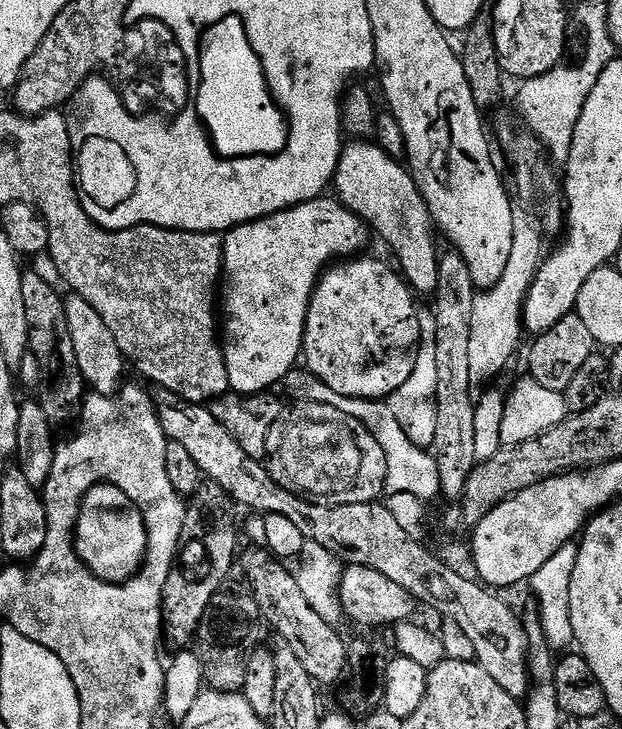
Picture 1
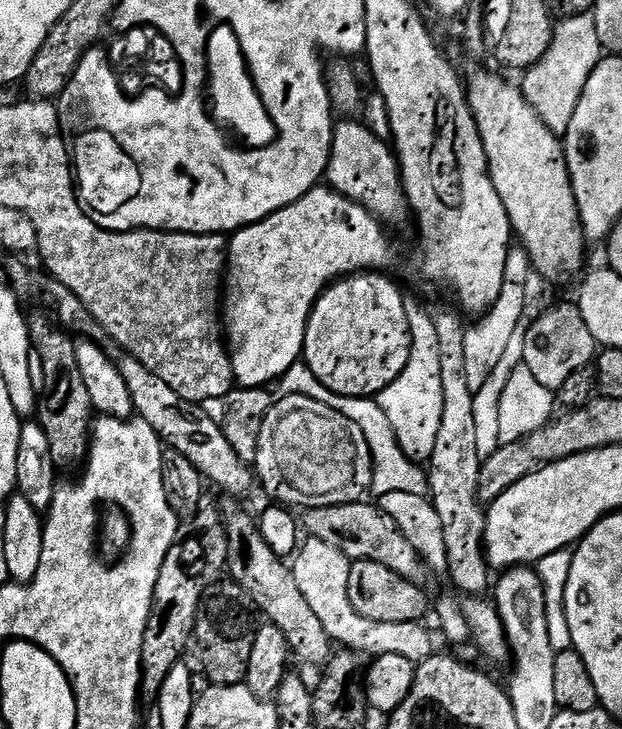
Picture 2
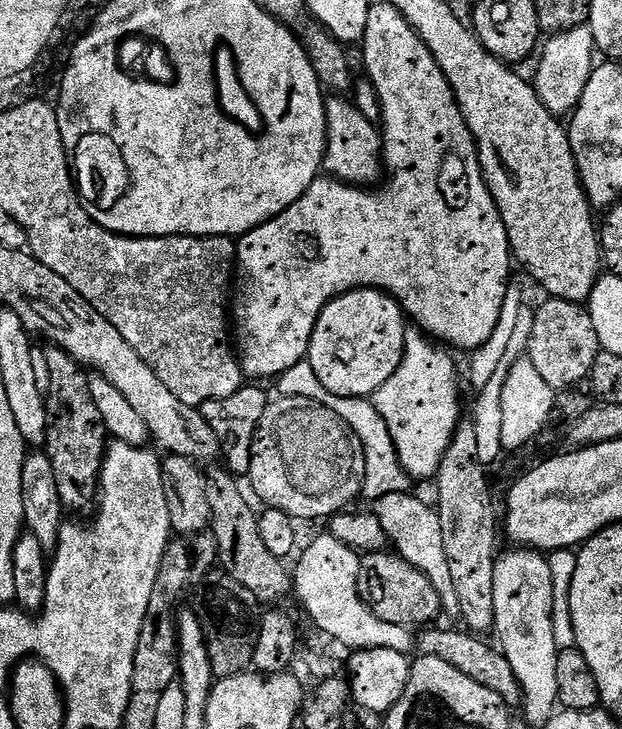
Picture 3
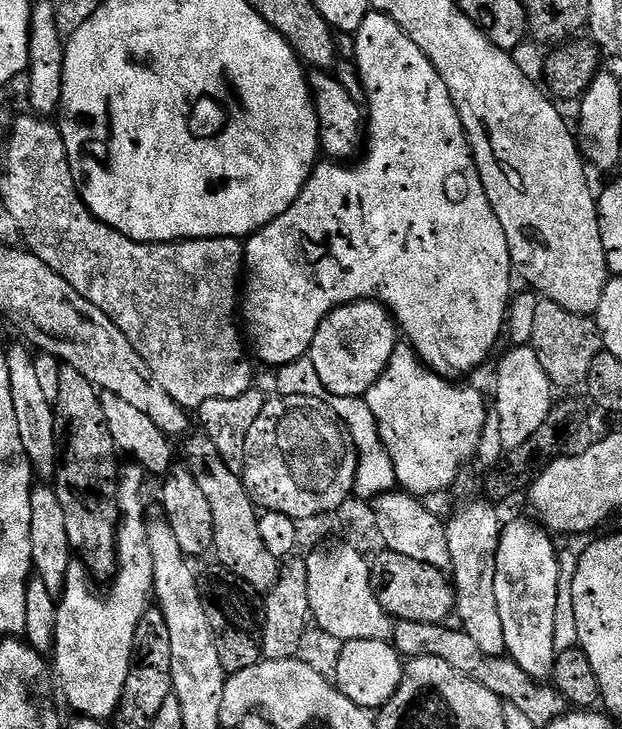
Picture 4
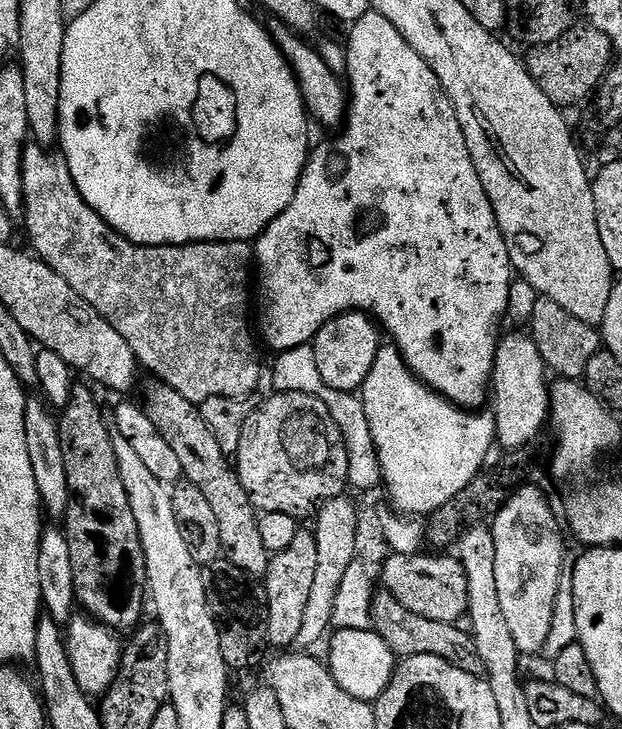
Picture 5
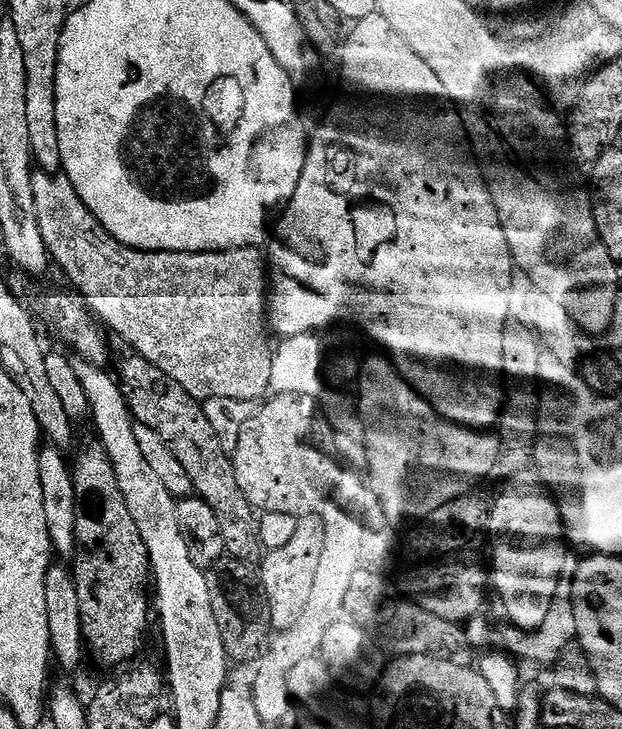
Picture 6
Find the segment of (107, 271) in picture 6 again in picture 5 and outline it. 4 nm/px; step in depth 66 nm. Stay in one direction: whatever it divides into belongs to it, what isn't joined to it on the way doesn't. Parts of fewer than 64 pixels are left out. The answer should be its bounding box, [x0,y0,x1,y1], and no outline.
[22,142,260,405]

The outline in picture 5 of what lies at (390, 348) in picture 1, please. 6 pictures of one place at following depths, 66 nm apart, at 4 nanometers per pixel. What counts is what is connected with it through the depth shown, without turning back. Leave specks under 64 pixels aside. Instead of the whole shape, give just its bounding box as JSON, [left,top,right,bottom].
[310,314,382,393]

